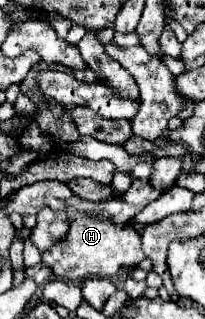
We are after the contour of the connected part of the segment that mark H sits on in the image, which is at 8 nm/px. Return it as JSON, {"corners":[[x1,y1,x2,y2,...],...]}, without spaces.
{"corners":[[68,209,70,231,64,239,64,245,54,245,46,253,42,253,42,263,46,263,52,273,64,281,88,279,88,277,114,277,124,267,136,267,142,259,140,235,130,225,112,225,104,215,86,215]]}

